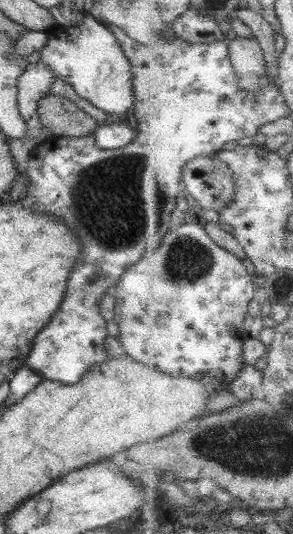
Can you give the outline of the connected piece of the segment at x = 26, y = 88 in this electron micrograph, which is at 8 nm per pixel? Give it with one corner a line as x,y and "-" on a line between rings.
28,64
17,77
17,110
26,125
25,135
38,139
42,135
42,125
36,113
37,101
52,83
51,73
41,64

